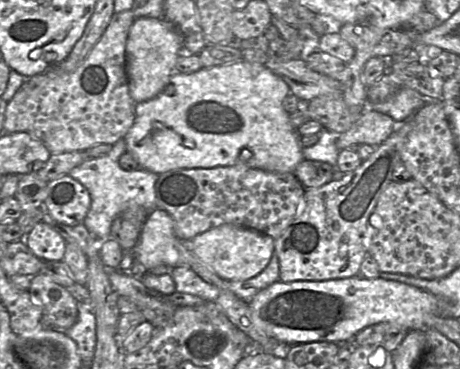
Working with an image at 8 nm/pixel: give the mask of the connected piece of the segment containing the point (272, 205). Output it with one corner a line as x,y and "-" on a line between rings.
245,162
214,168
177,169
159,175
155,185
157,208
165,210
174,220
174,231
181,241
223,224
246,227
271,236
274,240
299,215
304,202
305,187
294,173
274,173
250,168

